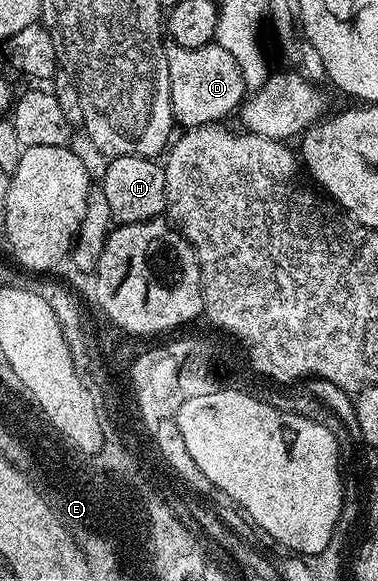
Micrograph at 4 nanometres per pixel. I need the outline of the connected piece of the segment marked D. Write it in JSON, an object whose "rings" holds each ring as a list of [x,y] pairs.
{"rings":[[[217,43],[192,49],[172,48],[169,63],[169,95],[176,122],[184,130],[222,122],[236,112],[245,100],[245,86],[237,59]]]}

